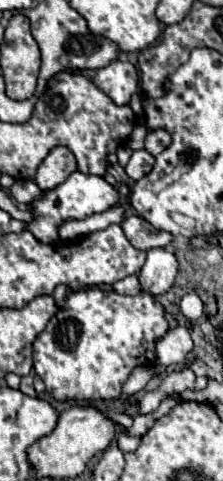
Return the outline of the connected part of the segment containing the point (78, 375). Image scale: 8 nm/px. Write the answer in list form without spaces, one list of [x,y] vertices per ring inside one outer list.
[[[84,289],[70,291],[62,309],[50,319],[46,329],[34,341],[34,369],[42,377],[46,391],[60,399],[118,399],[122,385],[130,371],[138,365],[152,367],[156,361],[154,341],[168,331],[168,321],[164,319],[164,307],[148,293],[138,295],[118,295],[116,291]]]

